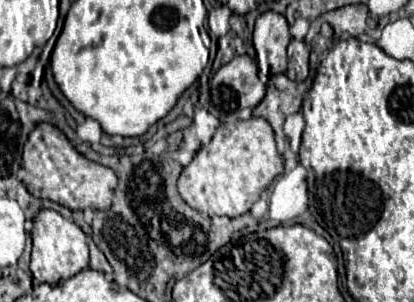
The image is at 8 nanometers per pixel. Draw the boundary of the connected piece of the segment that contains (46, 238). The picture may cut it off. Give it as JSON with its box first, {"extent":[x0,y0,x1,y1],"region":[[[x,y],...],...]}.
{"extent":[32,210,88,285],"region":[[[40,210],[34,218],[34,230],[32,230],[32,270],[33,285],[42,283],[58,284],[60,280],[68,280],[74,274],[88,268],[88,244],[86,234],[72,222],[62,218],[54,210]]]}

